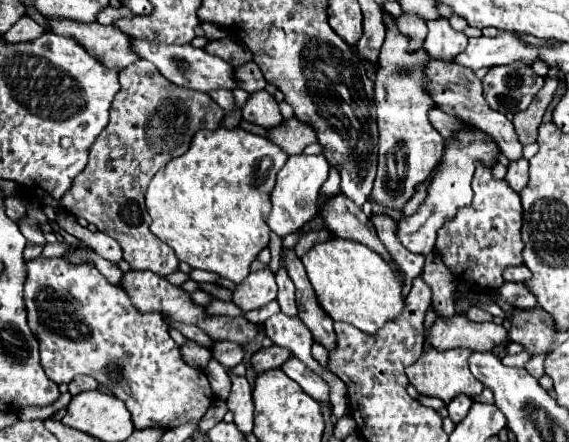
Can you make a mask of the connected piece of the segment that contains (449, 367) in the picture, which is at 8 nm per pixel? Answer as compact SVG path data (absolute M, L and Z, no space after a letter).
M449 349L449 351L429 351L425 355L421 355L413 365L409 365L405 369L409 381L413 387L417 387L417 391L431 395L431 397L439 397L445 403L449 403L455 395L465 393L469 397L477 397L483 391L483 383L479 379L473 379L473 373L469 371L469 349Z

